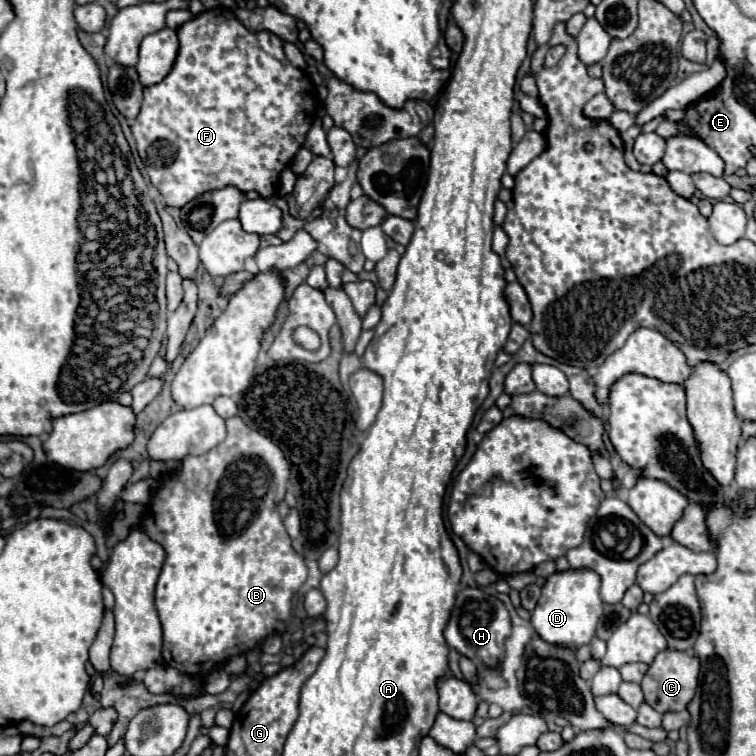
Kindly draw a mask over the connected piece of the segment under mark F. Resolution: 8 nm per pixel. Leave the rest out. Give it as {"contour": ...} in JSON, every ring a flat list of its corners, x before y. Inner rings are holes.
{"contour":[[215,7,215,9,207,9,203,13,199,13,197,17,193,17,191,21,183,23,177,29,177,37,179,37,179,53,177,59,173,63,173,69,169,71,169,75,151,87,145,87,145,97,143,97,143,105,141,111,135,119,135,123,131,125,133,137,137,141,137,151,139,157,147,169,147,175,151,179,151,183,161,191,161,195,165,197,165,203,169,207,183,207,187,205,193,197,199,197,201,193,213,191,213,189,223,189,225,185,233,185,241,191,257,191,263,199,273,199,277,195,277,185,279,185,279,173,291,165,291,161,295,159,299,145,303,147,305,143,305,135,309,131,309,127,313,125,313,121,317,119,317,89,313,85,313,81,297,67,293,67,289,63,289,59,283,53,283,41,269,33,269,31,249,31,241,25,241,21,233,15,231,9,225,7]]}

